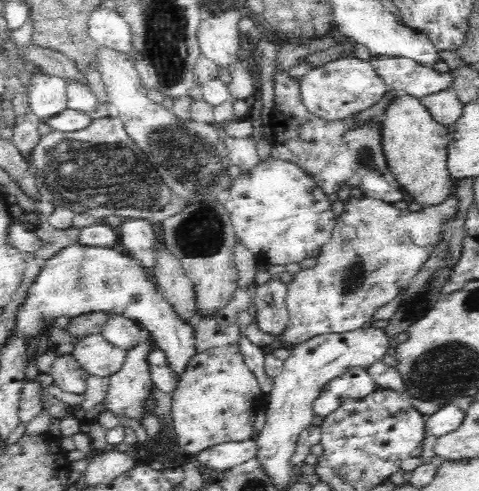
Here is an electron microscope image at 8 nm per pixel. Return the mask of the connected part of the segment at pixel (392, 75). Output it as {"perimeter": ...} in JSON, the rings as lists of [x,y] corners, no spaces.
{"perimeter":[[[372,57],[370,62],[385,81],[388,92],[403,92],[420,98],[452,88],[458,76],[455,70],[442,72],[403,57]]]}

